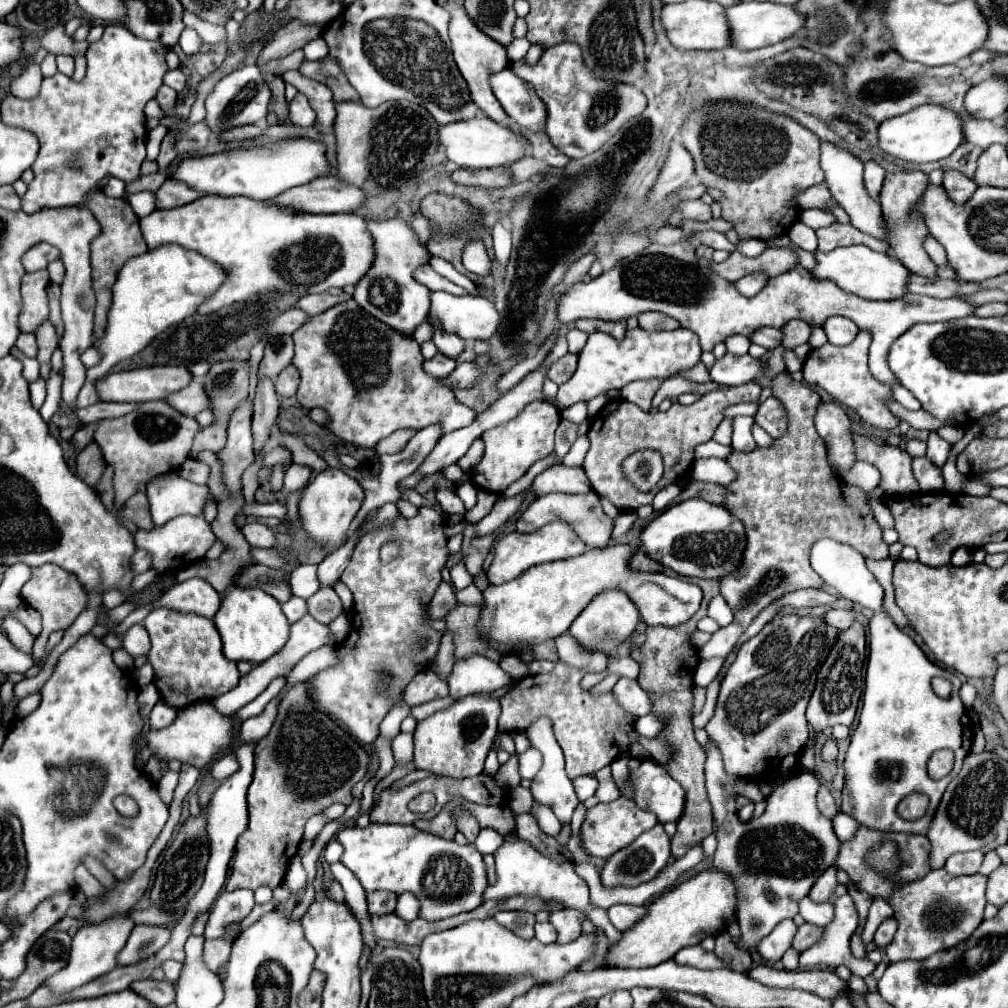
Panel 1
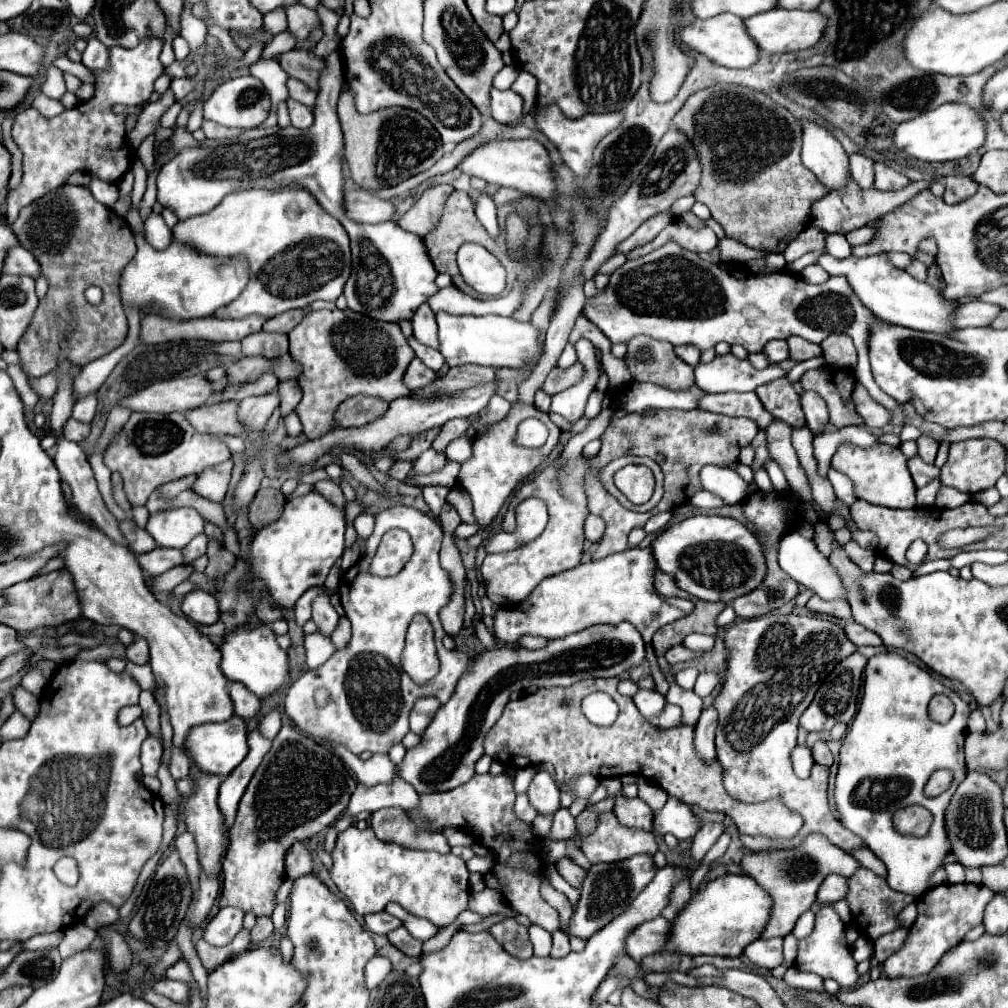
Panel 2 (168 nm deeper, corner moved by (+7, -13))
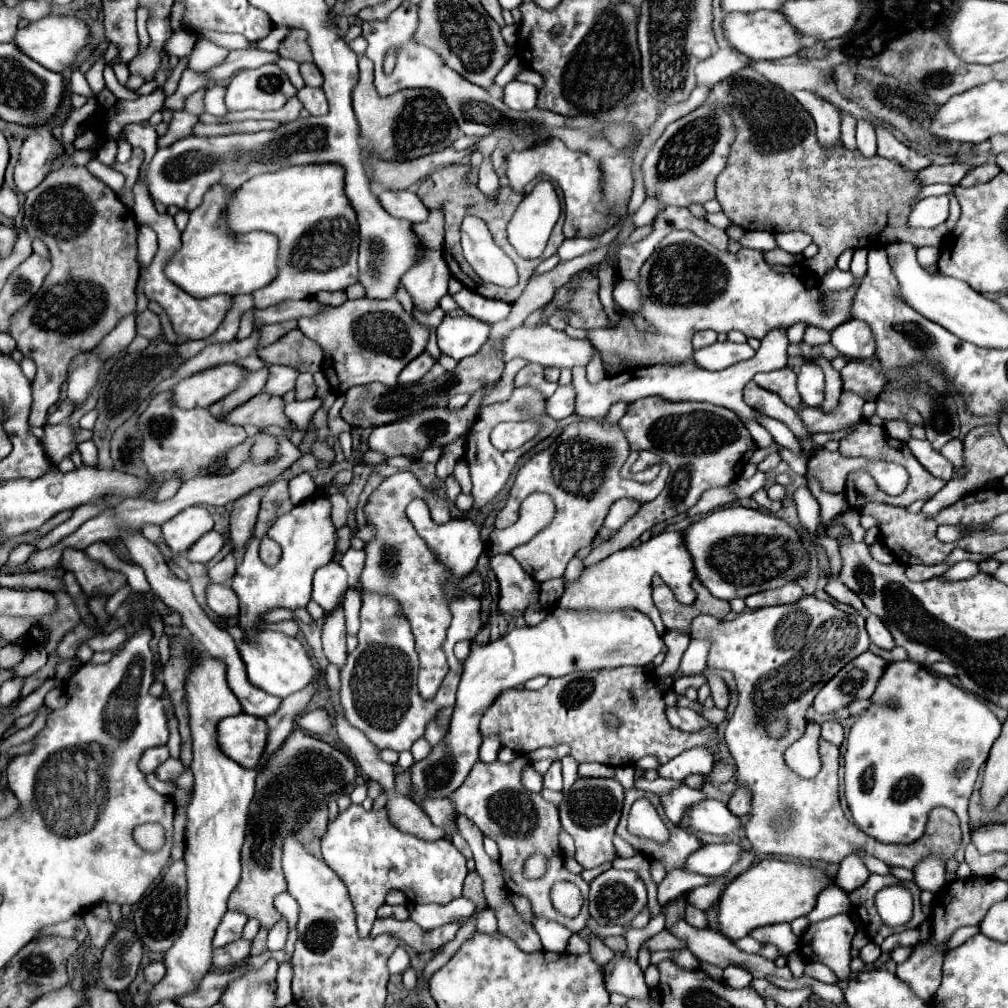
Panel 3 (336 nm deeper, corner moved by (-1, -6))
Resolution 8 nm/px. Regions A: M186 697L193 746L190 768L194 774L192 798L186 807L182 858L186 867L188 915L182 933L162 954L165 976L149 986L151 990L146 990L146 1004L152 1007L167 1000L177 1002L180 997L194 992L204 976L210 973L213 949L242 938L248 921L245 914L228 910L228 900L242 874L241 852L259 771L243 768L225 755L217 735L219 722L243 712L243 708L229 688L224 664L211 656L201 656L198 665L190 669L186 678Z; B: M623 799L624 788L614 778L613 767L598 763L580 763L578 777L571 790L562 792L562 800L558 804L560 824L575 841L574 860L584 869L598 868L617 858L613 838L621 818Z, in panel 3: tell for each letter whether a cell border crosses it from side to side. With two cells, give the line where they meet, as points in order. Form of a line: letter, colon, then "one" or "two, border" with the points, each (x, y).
A: two, border (228, 910), (216, 926), (211, 940), (211, 944), (214, 947)
B: two, border (578, 777), (596, 776), (613, 777)

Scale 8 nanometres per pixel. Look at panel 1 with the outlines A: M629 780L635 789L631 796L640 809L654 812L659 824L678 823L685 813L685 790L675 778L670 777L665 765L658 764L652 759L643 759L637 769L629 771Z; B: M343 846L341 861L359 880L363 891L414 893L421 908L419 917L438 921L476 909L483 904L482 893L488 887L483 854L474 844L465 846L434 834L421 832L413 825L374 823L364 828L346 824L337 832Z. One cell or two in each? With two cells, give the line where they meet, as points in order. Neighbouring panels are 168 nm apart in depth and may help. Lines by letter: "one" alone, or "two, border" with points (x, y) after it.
A: one
B: one

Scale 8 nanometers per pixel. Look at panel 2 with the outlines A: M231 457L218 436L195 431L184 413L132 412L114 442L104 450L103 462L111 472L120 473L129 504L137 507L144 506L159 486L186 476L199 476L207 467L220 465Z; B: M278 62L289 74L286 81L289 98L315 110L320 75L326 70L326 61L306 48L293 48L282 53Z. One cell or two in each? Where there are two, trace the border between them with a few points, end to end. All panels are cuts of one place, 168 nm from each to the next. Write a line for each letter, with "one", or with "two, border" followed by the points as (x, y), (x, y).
A: one
B: two, border (289, 78), (296, 78), (317, 92)

